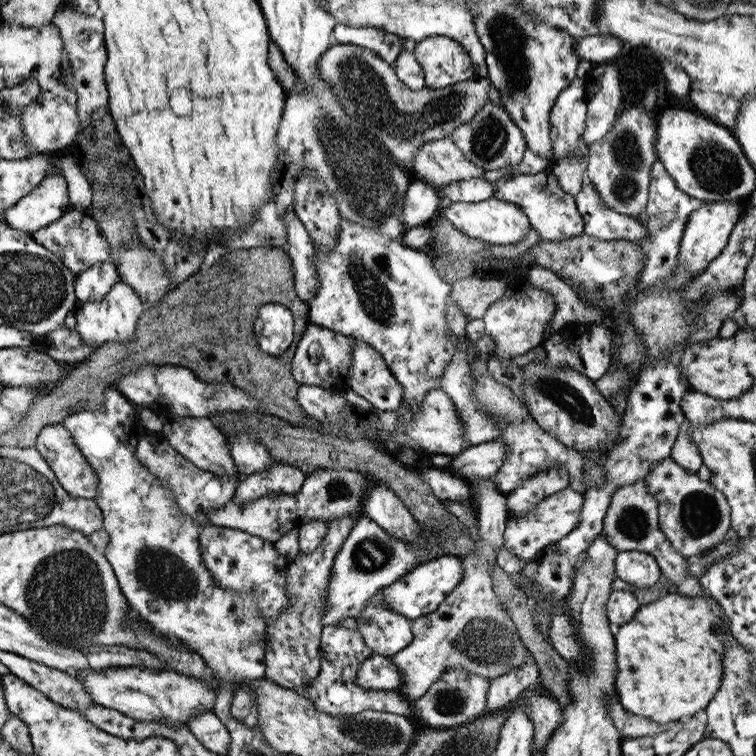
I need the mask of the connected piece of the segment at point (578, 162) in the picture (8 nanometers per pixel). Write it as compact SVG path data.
M581 154L567 156L567 158L557 160L556 165L552 167L551 172L557 178L560 189L574 198L582 190L582 177L588 168L587 160L588 158Z

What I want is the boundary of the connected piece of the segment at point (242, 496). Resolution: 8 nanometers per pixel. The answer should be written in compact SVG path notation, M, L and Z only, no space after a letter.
M275 461L266 470L240 480L232 496L233 501L236 504L246 504L249 500L258 500L269 494L295 495L307 476L308 473L298 467Z

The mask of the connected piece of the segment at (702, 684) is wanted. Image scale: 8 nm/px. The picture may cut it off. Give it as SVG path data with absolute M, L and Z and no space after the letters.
M668 593L642 605L630 622L614 631L618 651L616 689L620 704L628 713L648 718L666 726L705 710L720 690L722 681L722 654L727 638L718 634L718 626L729 628L730 621L714 597L686 596Z

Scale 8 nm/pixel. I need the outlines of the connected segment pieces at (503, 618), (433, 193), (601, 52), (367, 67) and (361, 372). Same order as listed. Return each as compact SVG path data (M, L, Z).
M474 477L469 480L472 499L479 505L479 519L477 520L480 539L476 540L475 552L464 556L463 567L465 570L462 582L454 587L454 590L446 597L444 602L438 605L438 608L430 614L422 615L420 618L411 622L413 627L412 642L402 651L391 658L394 666L402 672L402 687L398 688L397 694L400 698L414 702L422 698L426 692L442 677L446 670L468 670L471 674L486 679L494 679L516 667L524 665L526 659L526 648L519 637L519 632L511 619L511 616L501 609L496 593L493 589L493 577L491 572L498 565L496 563L496 554L498 548L505 544L504 533L507 519L510 517L507 507L507 497L497 487L493 477Z
M413 178L408 186L402 220L406 230L418 228L436 216L440 205L439 188Z
M612 35L575 38L575 49L580 60L587 64L606 64L622 52L624 42Z
M332 42L318 63L321 77L328 81L347 115L355 118L392 157L397 166L414 174L413 156L425 142L452 136L455 128L470 122L490 101L489 78L474 75L441 89L408 88L376 52L354 44Z
M357 340L353 345L348 385L378 410L397 410L402 404L401 382L367 342Z

